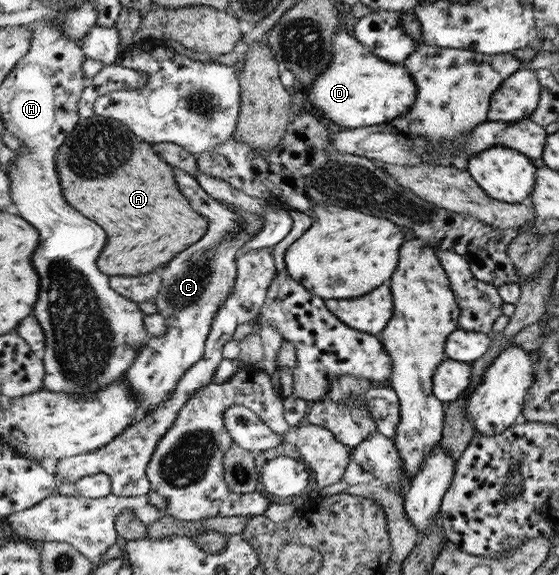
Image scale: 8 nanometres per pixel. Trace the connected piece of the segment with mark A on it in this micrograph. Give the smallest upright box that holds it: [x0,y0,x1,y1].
[58,114,207,277]

